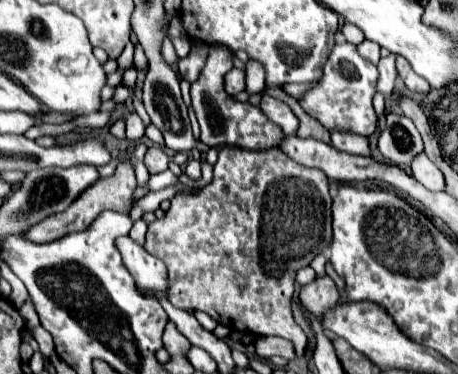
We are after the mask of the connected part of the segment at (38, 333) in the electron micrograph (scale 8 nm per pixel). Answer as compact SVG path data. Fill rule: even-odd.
M37 326L37 328L31 328L31 332L33 332L33 338L37 340L37 344L39 344L39 350L41 350L41 354L45 356L45 358L49 358L51 354L53 354L53 350L55 350L55 344L53 344L53 338L51 338L51 334L47 332L47 330L43 330L41 326Z

